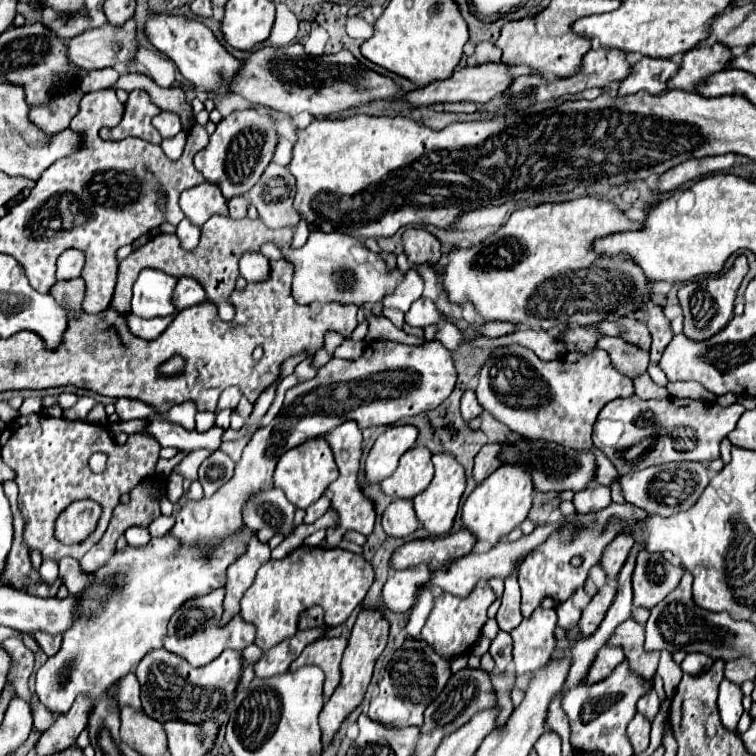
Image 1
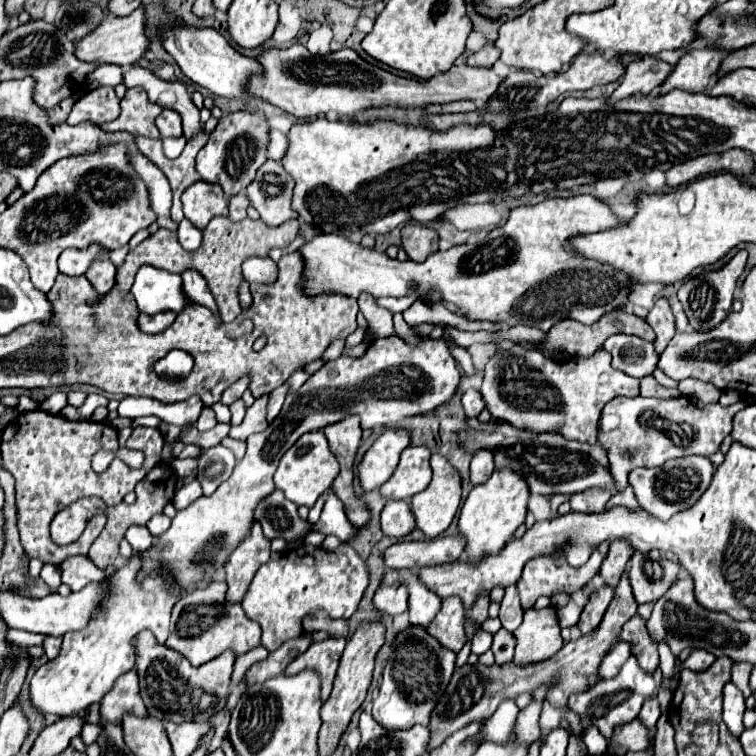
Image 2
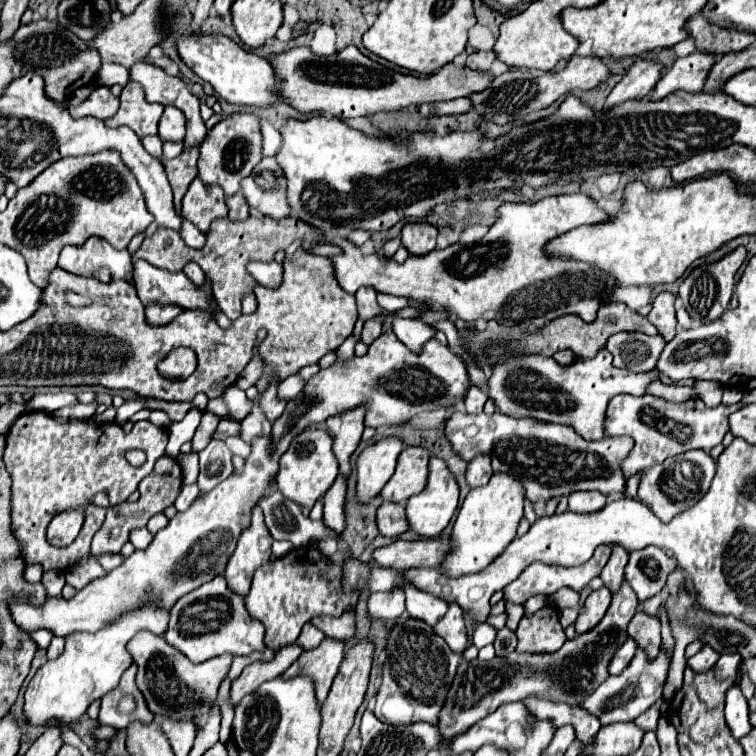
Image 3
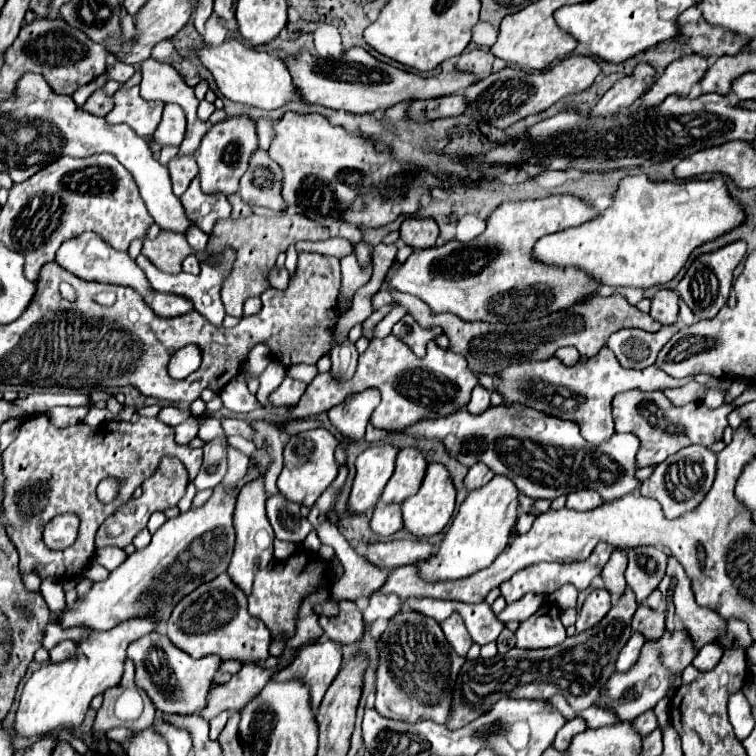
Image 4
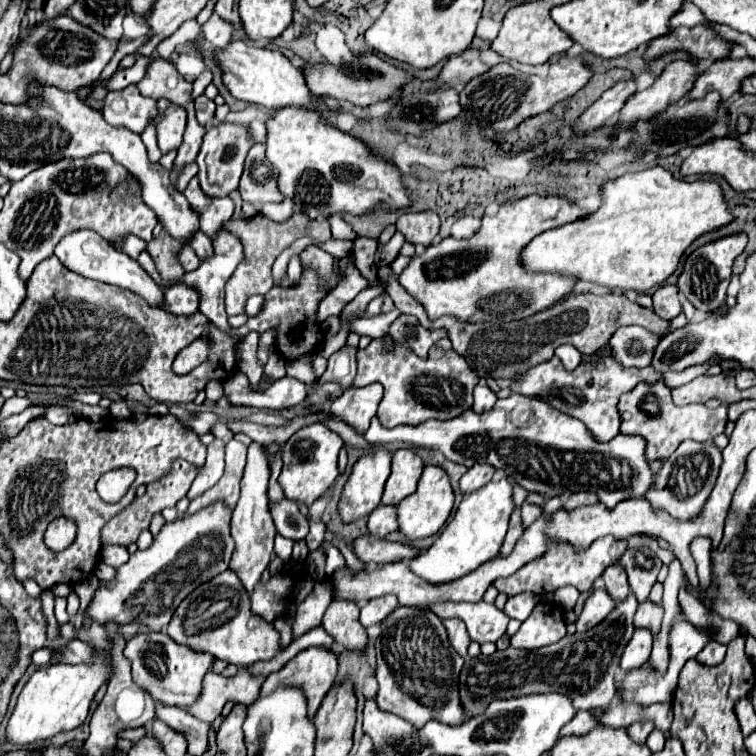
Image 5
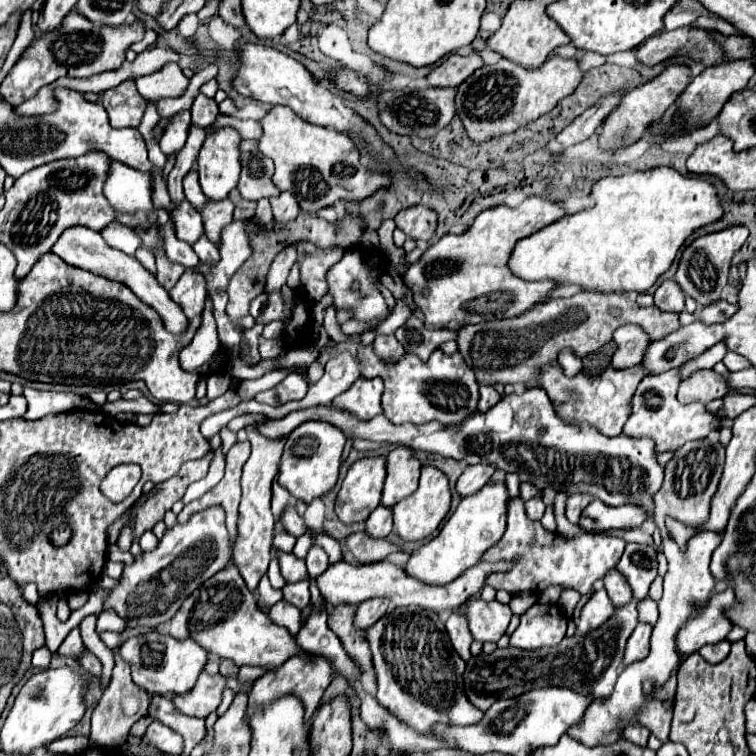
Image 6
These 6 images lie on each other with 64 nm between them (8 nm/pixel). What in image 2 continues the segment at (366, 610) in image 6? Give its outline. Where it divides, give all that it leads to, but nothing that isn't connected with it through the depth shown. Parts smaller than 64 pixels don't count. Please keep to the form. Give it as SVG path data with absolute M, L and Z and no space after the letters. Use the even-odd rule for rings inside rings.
M392 584L392 586L380 586L374 596L374 606L382 614L402 614L408 610L408 588L404 584Z

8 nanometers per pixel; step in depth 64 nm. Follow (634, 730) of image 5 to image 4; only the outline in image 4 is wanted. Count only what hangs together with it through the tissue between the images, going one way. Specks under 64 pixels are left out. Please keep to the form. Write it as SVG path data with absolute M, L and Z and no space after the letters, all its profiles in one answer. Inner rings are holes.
M648 710L648 712L640 714L632 724L634 724L634 728L638 730L640 736L646 736L646 734L650 734L652 730L658 728L658 722L656 722L656 716L654 716L654 710Z

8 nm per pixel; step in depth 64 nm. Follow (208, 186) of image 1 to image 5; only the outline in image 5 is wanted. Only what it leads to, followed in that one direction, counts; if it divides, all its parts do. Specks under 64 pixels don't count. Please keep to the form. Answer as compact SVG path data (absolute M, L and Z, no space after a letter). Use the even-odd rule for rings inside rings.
M192 178L188 188L184 190L184 196L190 204L190 208L198 214L200 218L200 230L206 232L210 238L220 230L220 226L232 218L234 204L232 200L226 198L210 198L200 190L198 178Z

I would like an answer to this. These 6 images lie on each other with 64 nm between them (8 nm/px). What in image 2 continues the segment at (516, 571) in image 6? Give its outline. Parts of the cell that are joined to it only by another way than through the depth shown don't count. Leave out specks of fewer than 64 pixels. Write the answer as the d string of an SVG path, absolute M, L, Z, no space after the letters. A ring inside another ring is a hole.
M600 542L600 544L594 548L590 560L588 560L582 568L572 568L572 566L564 560L564 556L560 556L560 552L556 552L554 556L536 556L536 558L532 558L532 560L524 566L522 576L520 576L520 580L516 582L518 592L520 592L520 600L522 600L522 608L524 608L524 610L530 610L530 608L536 604L536 600L538 600L540 596L544 596L544 594L546 594L546 596L554 596L554 594L560 594L560 592L564 592L564 594L574 594L576 590L584 588L586 582L600 570L600 564L602 564L604 556L608 554L608 546L610 546L610 542Z

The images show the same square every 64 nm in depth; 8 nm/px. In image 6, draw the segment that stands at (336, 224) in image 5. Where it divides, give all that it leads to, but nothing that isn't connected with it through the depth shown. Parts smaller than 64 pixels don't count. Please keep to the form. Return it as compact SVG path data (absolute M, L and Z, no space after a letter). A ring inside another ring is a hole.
M338 204L338 206L334 206L334 208L322 208L322 210L318 212L318 216L324 218L324 220L328 220L330 224L336 224L336 220L340 220L342 212L344 212L344 208Z

